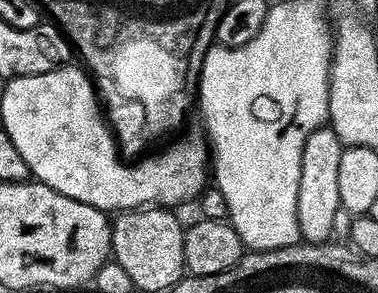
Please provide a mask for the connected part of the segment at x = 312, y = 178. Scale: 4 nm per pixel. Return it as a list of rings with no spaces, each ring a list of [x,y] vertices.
[[[330,125],[309,131],[306,145],[302,149],[302,169],[298,181],[298,225],[300,234],[309,243],[323,243],[329,238],[336,214],[342,208],[338,197],[338,164],[342,162],[344,144]]]

